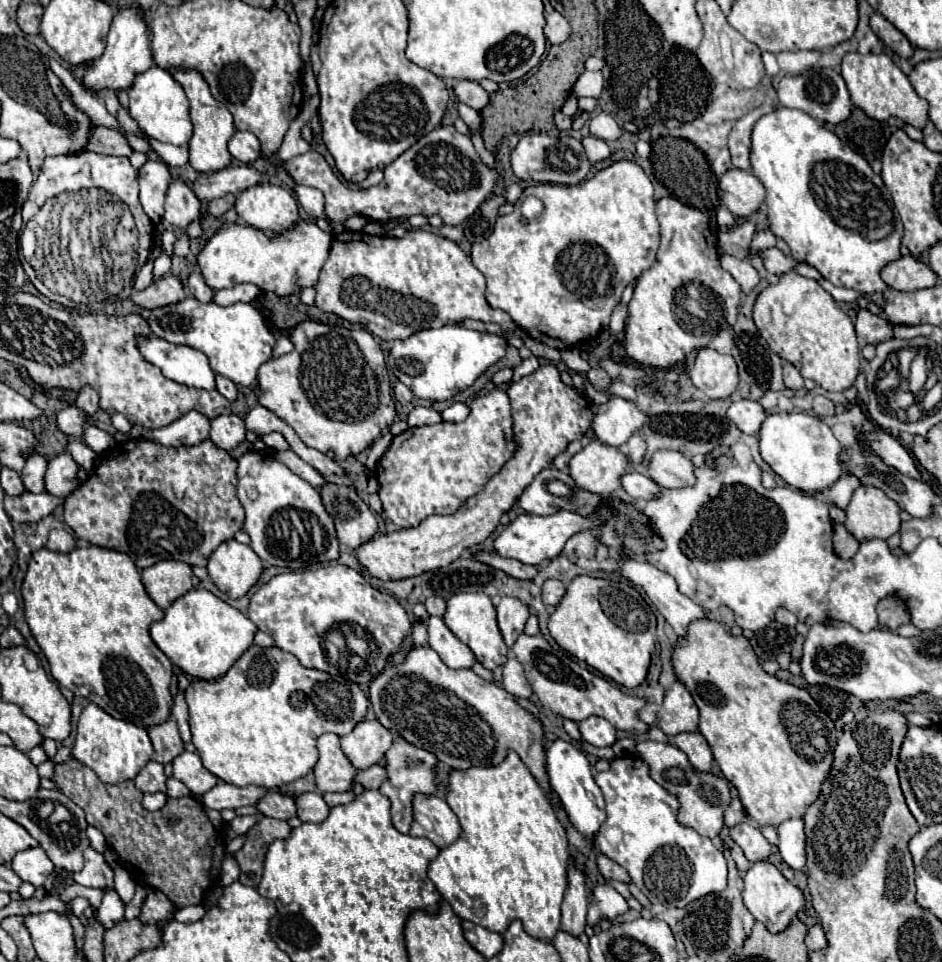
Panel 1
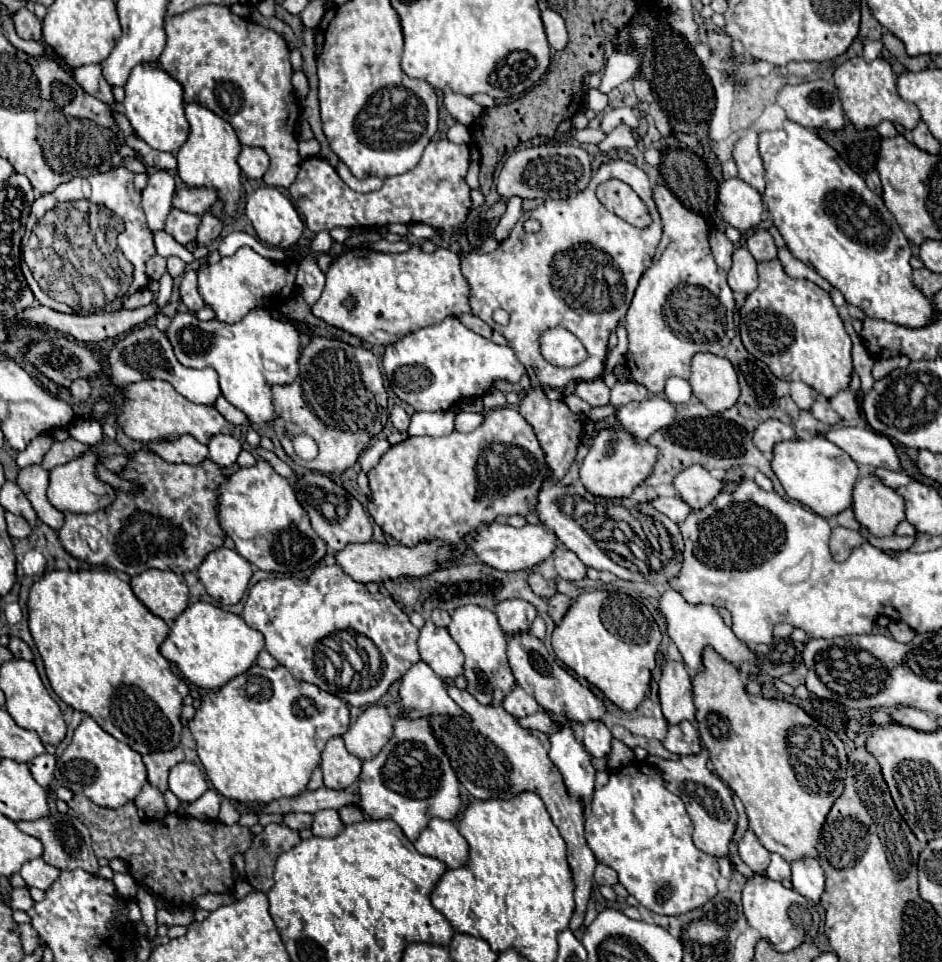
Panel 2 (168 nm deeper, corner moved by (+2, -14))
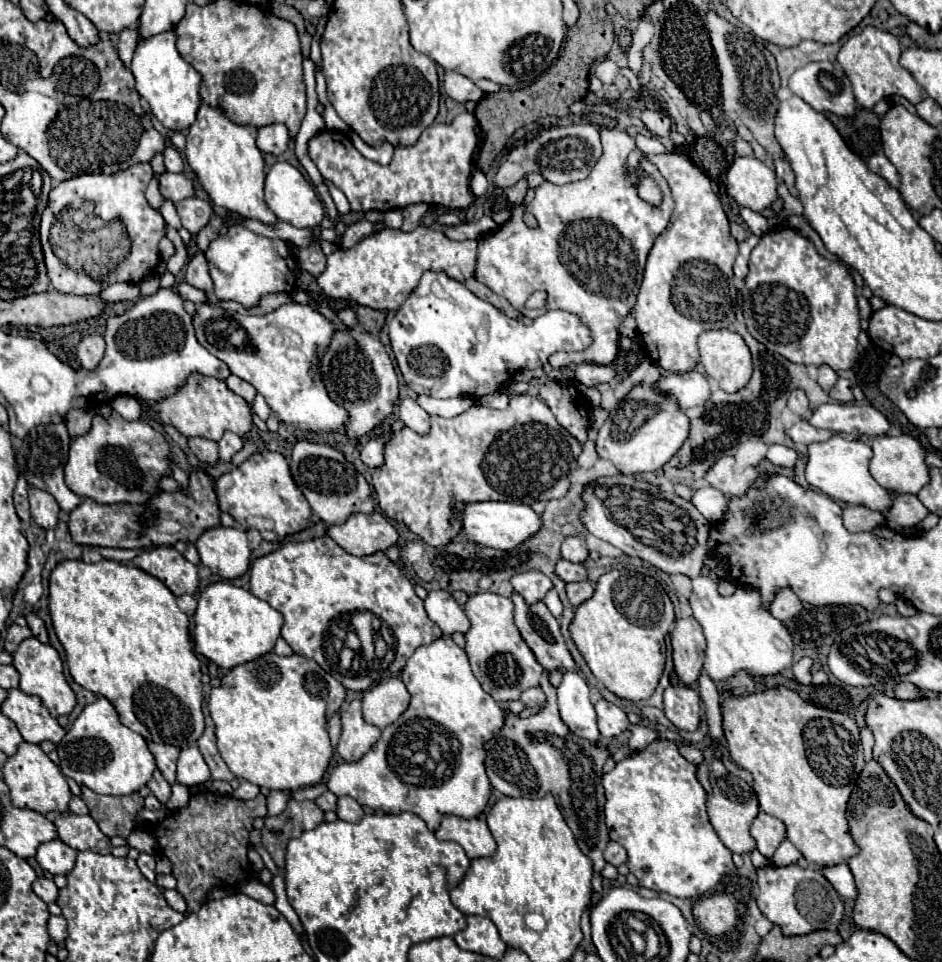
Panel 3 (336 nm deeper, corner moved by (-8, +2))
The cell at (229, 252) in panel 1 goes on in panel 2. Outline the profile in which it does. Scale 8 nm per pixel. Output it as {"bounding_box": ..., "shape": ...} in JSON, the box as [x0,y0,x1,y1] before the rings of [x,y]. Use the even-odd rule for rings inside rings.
{"bounding_box":[197,246,295,324],"shape":[[[243,246],[233,256],[221,258],[217,264],[201,264],[197,268],[199,274],[199,292],[205,304],[215,312],[217,320],[235,324],[249,310],[263,308],[275,296],[291,294],[295,290],[295,264],[275,264],[259,256],[255,250]]]}

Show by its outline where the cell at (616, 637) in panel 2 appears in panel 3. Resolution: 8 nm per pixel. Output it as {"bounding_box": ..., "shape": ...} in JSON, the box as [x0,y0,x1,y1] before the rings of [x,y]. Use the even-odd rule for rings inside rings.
{"bounding_box":[569,568,673,702],"shape":[[[623,568],[597,580],[593,596],[575,610],[569,632],[593,676],[619,698],[639,702],[647,700],[659,684],[665,666],[661,642],[673,622],[673,604],[659,582]]]}

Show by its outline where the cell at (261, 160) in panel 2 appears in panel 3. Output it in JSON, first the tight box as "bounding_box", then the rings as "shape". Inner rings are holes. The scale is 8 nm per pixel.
{"bounding_box":[257,124,289,156],"shape":[[[271,124],[271,126],[259,128],[257,148],[261,152],[279,156],[287,150],[287,146],[289,146],[289,132],[287,132],[285,124]]]}

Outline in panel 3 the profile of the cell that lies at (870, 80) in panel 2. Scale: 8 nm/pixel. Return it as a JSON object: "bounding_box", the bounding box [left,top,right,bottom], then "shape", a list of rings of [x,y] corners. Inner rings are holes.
{"bounding_box":[837,26,923,108],"shape":[[[873,26],[863,28],[861,34],[851,36],[843,48],[837,54],[837,62],[841,64],[841,68],[845,70],[847,78],[853,84],[853,94],[855,100],[861,108],[873,108],[879,100],[887,98],[887,96],[903,96],[907,98],[911,104],[917,104],[923,100],[921,94],[921,86],[913,80],[913,76],[899,64],[899,56],[901,56],[901,48],[899,48],[899,40],[883,30],[877,30]]]}

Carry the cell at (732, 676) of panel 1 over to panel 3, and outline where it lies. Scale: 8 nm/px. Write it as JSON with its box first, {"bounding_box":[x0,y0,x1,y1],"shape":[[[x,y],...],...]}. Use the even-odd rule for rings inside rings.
{"bounding_box":[719,686,865,866],"shape":[[[785,686],[769,688],[765,692],[753,692],[747,696],[723,692],[719,702],[731,760],[739,768],[753,774],[753,790],[759,798],[761,810],[779,818],[785,824],[787,840],[811,864],[817,866],[847,862],[851,856],[855,856],[857,846],[851,840],[845,818],[849,794],[865,764],[863,748],[859,742],[859,728],[855,720],[841,712],[831,712],[809,704],[795,690],[789,690]]]}

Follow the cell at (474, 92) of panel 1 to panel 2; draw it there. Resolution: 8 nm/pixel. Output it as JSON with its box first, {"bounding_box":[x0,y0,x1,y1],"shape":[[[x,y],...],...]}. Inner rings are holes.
{"bounding_box":[443,90,481,126],"shape":[[[447,90],[445,92],[445,96],[443,96],[443,106],[445,106],[445,110],[457,120],[457,122],[461,122],[461,124],[465,124],[465,126],[469,126],[479,114],[481,114],[481,106],[479,104],[475,104],[469,96],[463,96],[463,94],[455,94],[455,92],[451,92],[451,90]]]}

